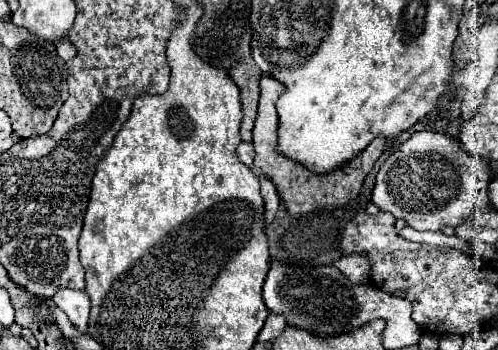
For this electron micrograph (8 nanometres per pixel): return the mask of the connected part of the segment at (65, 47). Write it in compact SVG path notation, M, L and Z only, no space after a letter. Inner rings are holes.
M63 39L61 43L57 43L55 47L57 47L57 53L59 53L59 55L61 55L65 61L73 59L73 57L75 57L75 53L77 53L75 45L71 45L71 41L67 41L67 39Z

